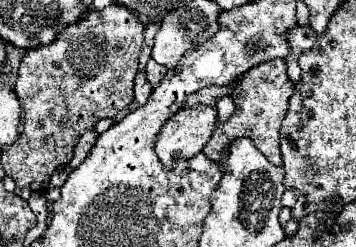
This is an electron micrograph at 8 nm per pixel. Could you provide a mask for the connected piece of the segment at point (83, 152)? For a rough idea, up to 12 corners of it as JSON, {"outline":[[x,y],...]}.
{"outline":[[96,131],[80,137],[70,167],[76,167],[88,157],[98,137]]}

